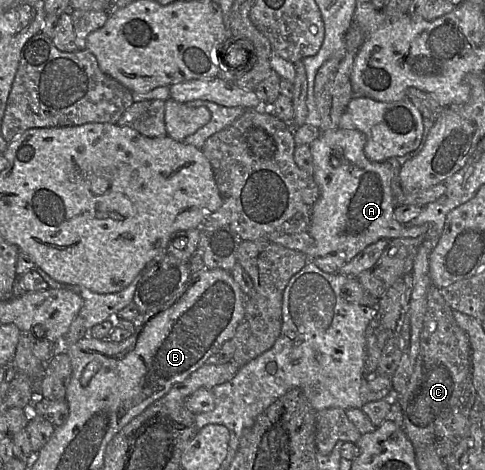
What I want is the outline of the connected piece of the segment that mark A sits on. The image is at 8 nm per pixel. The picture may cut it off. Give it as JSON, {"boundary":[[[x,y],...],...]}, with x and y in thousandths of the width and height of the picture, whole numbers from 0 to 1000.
{"boundary":[[[697,270],[662,281],[658,291],[637,309],[645,330],[645,379],[656,394],[660,413],[643,445],[635,496],[647,511],[647,523],[643,538],[635,540],[633,553],[672,581],[697,581],[701,570],[722,557],[738,538],[784,509],[856,506],[880,498],[887,487],[885,477],[837,483],[814,466],[816,436],[806,404],[806,343],[763,343],[751,326],[753,304],[755,289],[740,277]]]}

